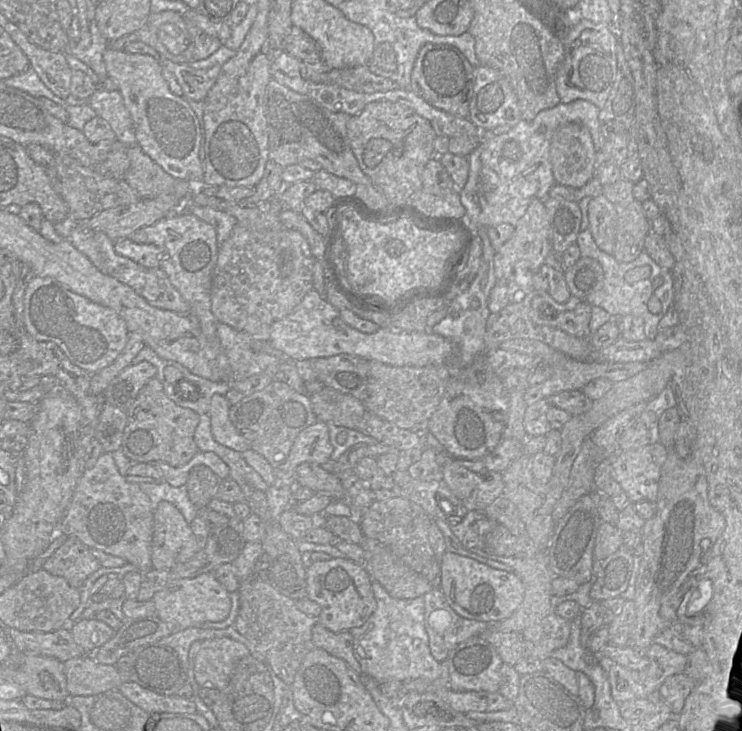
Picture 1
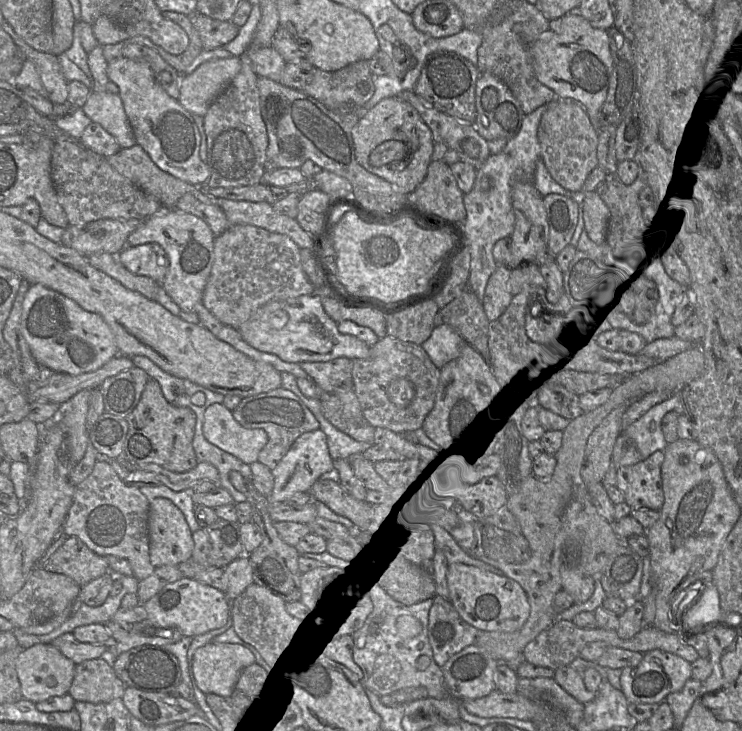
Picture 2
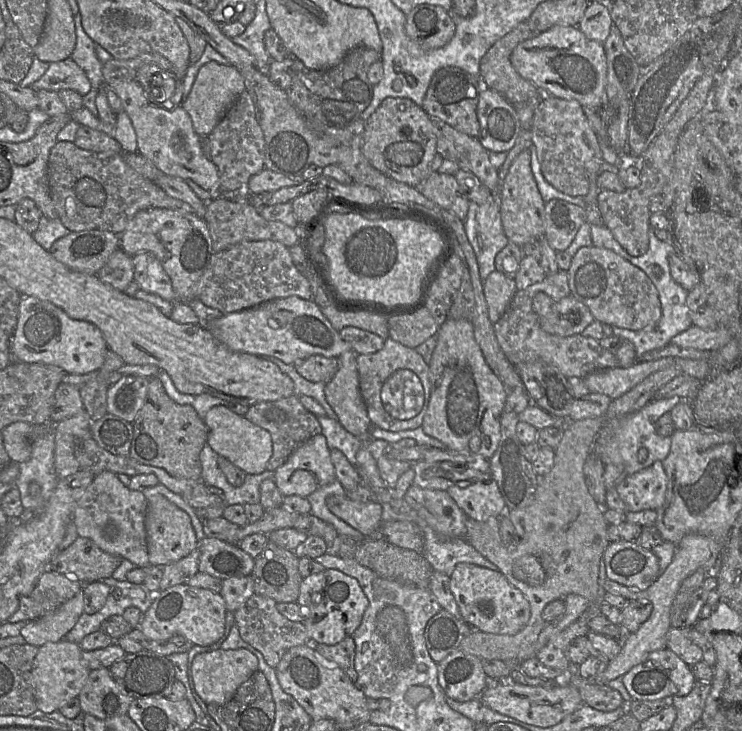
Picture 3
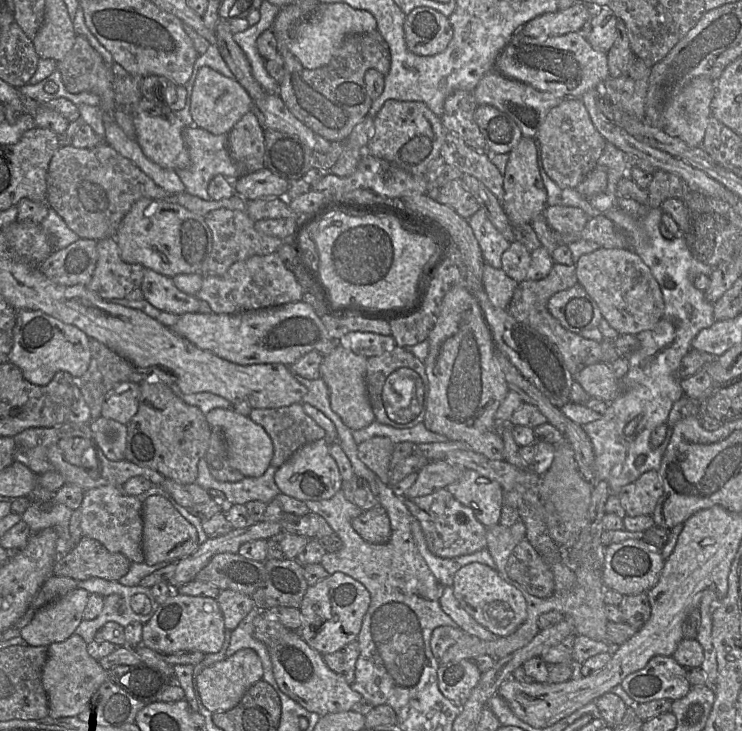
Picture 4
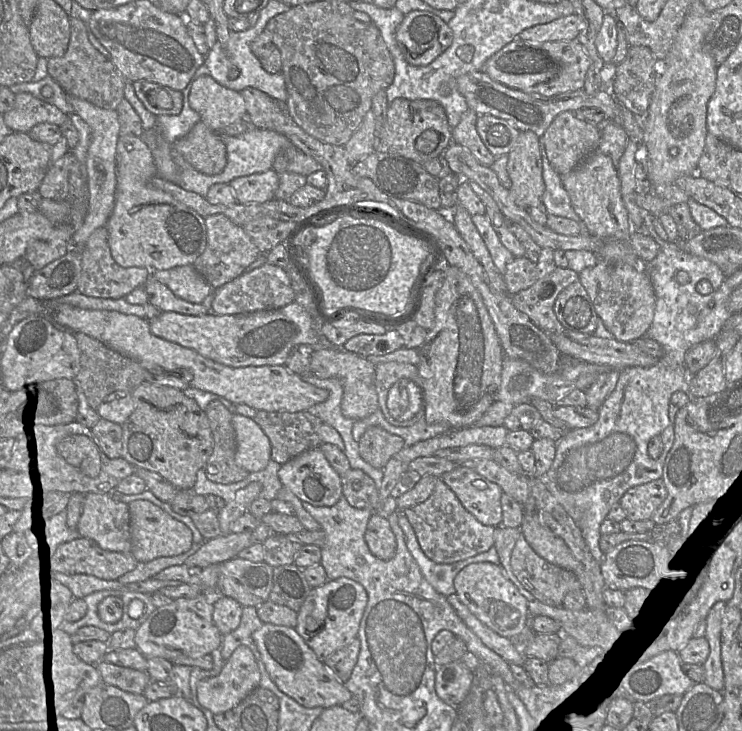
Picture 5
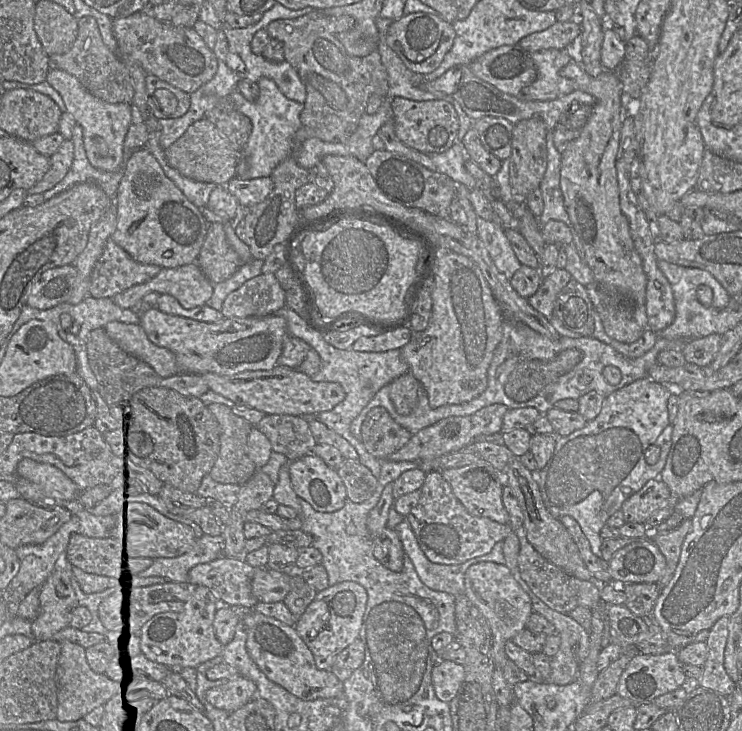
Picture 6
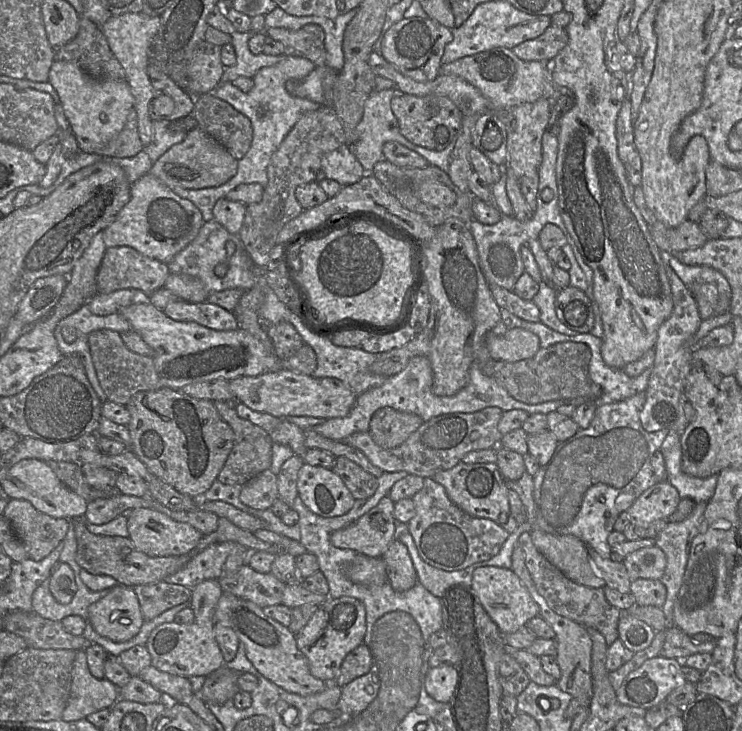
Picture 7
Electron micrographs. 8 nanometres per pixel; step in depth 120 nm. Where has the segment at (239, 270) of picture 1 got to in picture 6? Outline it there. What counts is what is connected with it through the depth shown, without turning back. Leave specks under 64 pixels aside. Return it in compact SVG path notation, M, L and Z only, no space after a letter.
M261 273L228 294L221 313L225 318L262 317L285 306L285 292L275 274Z

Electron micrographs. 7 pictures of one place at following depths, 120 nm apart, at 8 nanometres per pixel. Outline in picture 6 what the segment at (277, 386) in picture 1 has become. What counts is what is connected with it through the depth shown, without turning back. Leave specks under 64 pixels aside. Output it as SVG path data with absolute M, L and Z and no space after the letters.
M266 414L255 427L270 441L272 450L283 454L289 461L311 453L316 445L307 421L301 416Z

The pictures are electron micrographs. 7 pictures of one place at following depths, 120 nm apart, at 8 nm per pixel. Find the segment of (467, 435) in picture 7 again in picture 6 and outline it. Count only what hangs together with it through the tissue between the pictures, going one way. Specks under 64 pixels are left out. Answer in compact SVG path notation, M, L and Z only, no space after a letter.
M492 404L467 416L451 416L441 419L413 434L410 440L392 453L387 460L417 462L419 467L419 463L424 460L432 460L448 453L461 451L481 436L500 436L503 431L503 417L507 410L504 404Z

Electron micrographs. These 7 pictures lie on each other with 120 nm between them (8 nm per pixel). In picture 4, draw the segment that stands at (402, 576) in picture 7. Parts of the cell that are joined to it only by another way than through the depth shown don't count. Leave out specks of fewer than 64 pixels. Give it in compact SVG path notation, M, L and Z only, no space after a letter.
M380 504L363 511L351 521L351 525L365 541L371 544L385 544L390 540L390 520Z

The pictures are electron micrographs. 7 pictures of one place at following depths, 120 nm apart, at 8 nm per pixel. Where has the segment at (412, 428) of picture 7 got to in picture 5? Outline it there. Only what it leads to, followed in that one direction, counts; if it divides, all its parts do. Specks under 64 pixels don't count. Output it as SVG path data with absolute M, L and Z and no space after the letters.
M379 426L366 429L358 442L363 460L377 469L383 469L390 458L405 447L404 440Z

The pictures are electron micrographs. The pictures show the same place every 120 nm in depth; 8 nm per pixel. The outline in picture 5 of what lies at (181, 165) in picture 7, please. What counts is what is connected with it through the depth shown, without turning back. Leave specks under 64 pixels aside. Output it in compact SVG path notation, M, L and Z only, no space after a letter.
M199 121L173 149L197 171L206 175L221 173L227 164L227 151L222 135Z

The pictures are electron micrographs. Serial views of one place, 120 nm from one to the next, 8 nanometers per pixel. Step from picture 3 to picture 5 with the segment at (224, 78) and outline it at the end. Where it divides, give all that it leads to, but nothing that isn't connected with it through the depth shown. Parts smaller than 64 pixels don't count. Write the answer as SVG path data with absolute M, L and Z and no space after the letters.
M207 75L194 81L189 103L200 115L200 121L217 133L247 118L246 104L241 93L220 85Z

